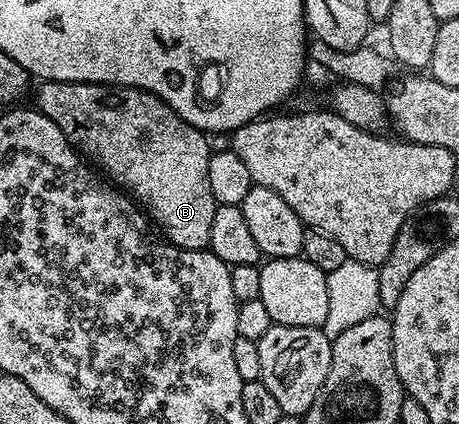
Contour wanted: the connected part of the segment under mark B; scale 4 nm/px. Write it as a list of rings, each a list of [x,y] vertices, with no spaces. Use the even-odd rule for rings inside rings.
[[[41,81],[38,86],[35,108],[43,115],[47,115],[47,119],[51,119],[51,123],[55,123],[55,127],[59,127],[59,131],[63,131],[67,143],[71,143],[90,166],[96,167],[114,186],[120,187],[130,198],[135,199],[136,204],[144,210],[150,222],[163,234],[164,240],[168,241],[170,245],[178,245],[181,249],[209,248],[211,219],[215,219],[215,211],[218,204],[217,200],[211,195],[211,183],[207,183],[207,163],[209,162],[211,146],[209,146],[210,138],[202,130],[196,129],[194,125],[184,121],[163,99],[159,99],[153,93],[148,93],[135,87],[127,87],[126,85],[92,85],[86,81]]]

